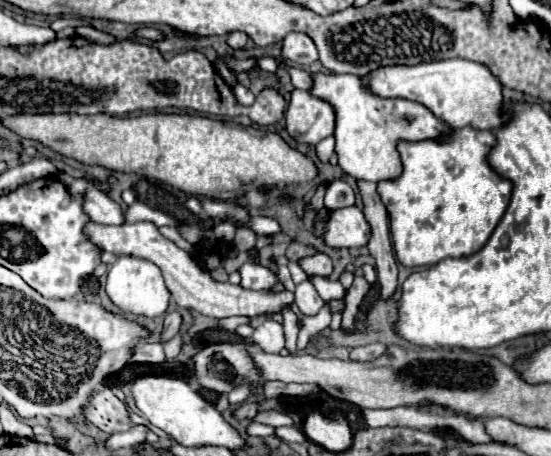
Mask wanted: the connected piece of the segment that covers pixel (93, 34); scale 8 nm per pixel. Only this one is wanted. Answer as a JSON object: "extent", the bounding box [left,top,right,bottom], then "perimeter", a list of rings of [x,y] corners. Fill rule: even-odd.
{"extent":[76,26,114,44],"perimeter":[[[88,26],[76,28],[76,34],[82,36],[82,38],[86,38],[86,40],[98,42],[98,44],[112,44],[114,42],[114,36],[112,34],[106,34],[106,32],[100,32],[96,28],[88,28]]]}

